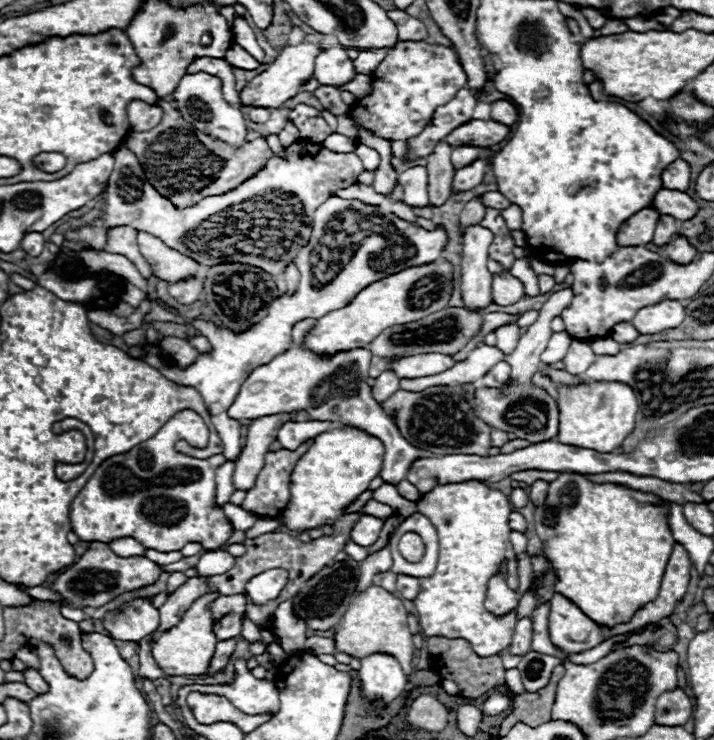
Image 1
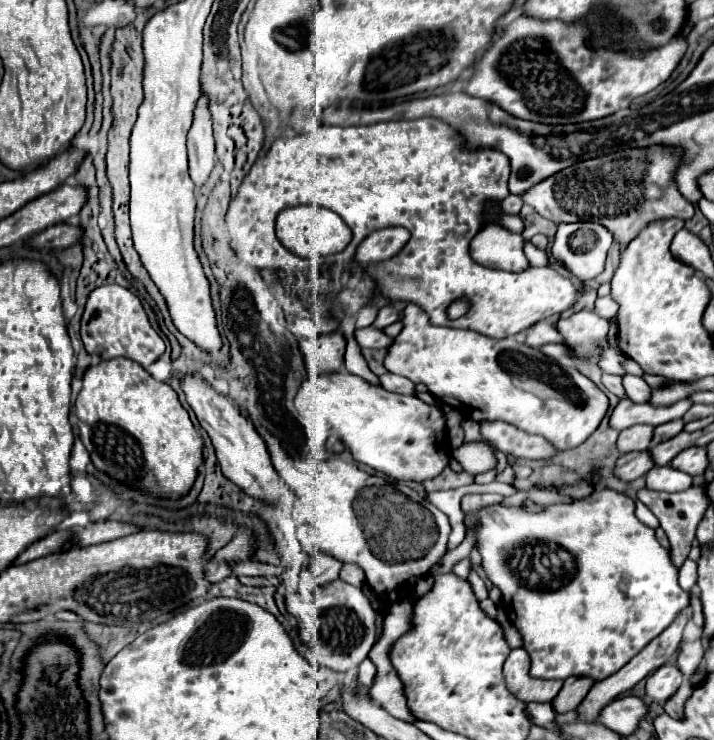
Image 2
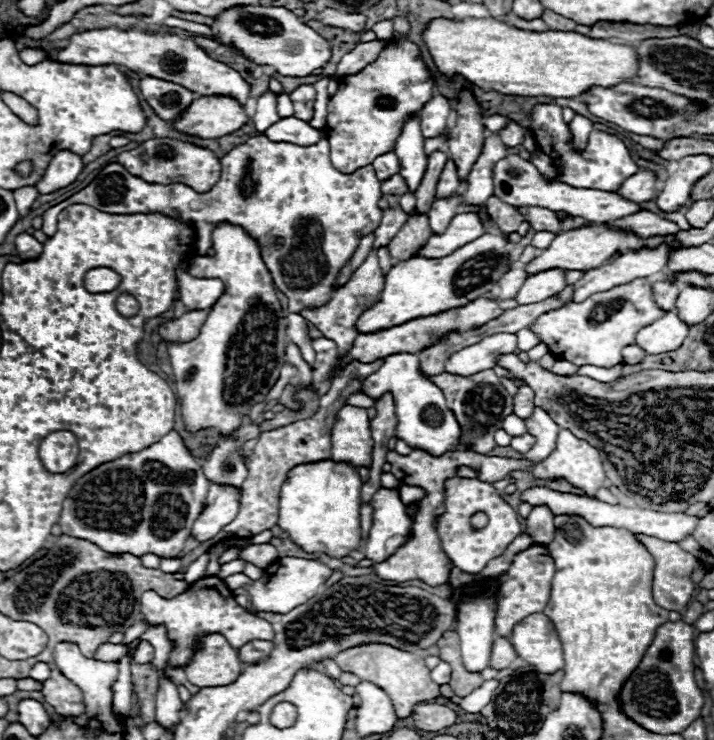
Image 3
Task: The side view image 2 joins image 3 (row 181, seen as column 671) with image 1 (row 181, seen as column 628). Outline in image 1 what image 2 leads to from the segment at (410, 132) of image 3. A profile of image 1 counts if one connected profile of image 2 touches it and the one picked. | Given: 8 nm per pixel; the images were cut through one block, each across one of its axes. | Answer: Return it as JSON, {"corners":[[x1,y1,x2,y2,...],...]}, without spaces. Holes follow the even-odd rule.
{"corners":[[412,166,398,178,404,188,404,202,408,206,428,206,428,172,426,166]]}

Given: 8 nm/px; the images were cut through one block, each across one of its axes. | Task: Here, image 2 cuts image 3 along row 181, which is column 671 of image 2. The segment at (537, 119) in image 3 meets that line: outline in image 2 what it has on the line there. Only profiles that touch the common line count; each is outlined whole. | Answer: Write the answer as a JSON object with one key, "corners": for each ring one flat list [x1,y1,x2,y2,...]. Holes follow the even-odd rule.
{"corners":[[598,488,588,498,574,500,569,504,542,506,538,512,526,512,522,508,504,508,504,506,496,504,496,506,490,506,488,510,480,510,480,514,466,516,466,526,474,526,478,518,480,518,482,528,476,536,476,544,482,554,482,566,484,566,488,578,492,580,492,584,496,584,502,592,502,606,508,614,508,620,518,628,518,632,524,640,524,650,532,658,530,674,534,678,566,680,570,676,576,676,576,678,604,680,610,674,614,674,616,670,620,670,630,658,634,658,650,640,654,640,658,634,662,634,662,630,666,630,678,618,678,614,690,606,690,594,678,586,678,568,672,564,668,550,664,550,658,544,654,530,648,528,646,524,642,524,634,516,634,500,628,498,626,494,620,494,620,492,608,490,608,488,602,488,602,490]]}

